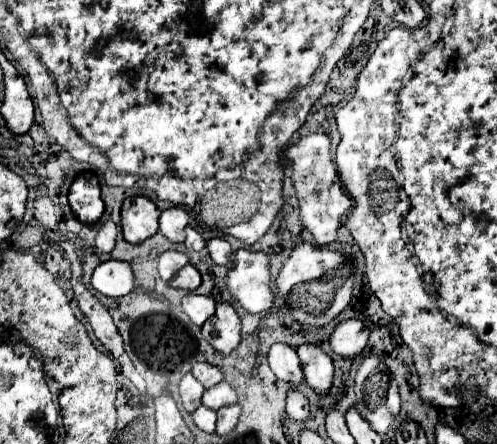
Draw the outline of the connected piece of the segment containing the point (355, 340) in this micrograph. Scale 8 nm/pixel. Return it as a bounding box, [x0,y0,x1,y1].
[329,320,369,360]

